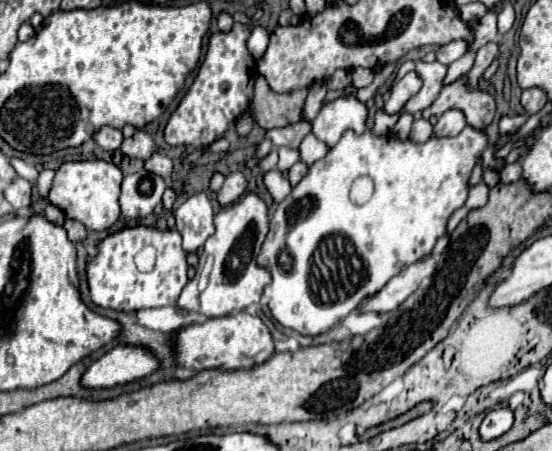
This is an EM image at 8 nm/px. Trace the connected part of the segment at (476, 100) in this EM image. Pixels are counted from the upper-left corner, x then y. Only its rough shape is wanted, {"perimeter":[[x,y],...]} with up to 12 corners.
{"perimeter":[[465,78],[443,86],[423,112],[441,116],[449,108],[465,112],[471,128],[483,130],[495,116],[495,100],[469,90]]}

